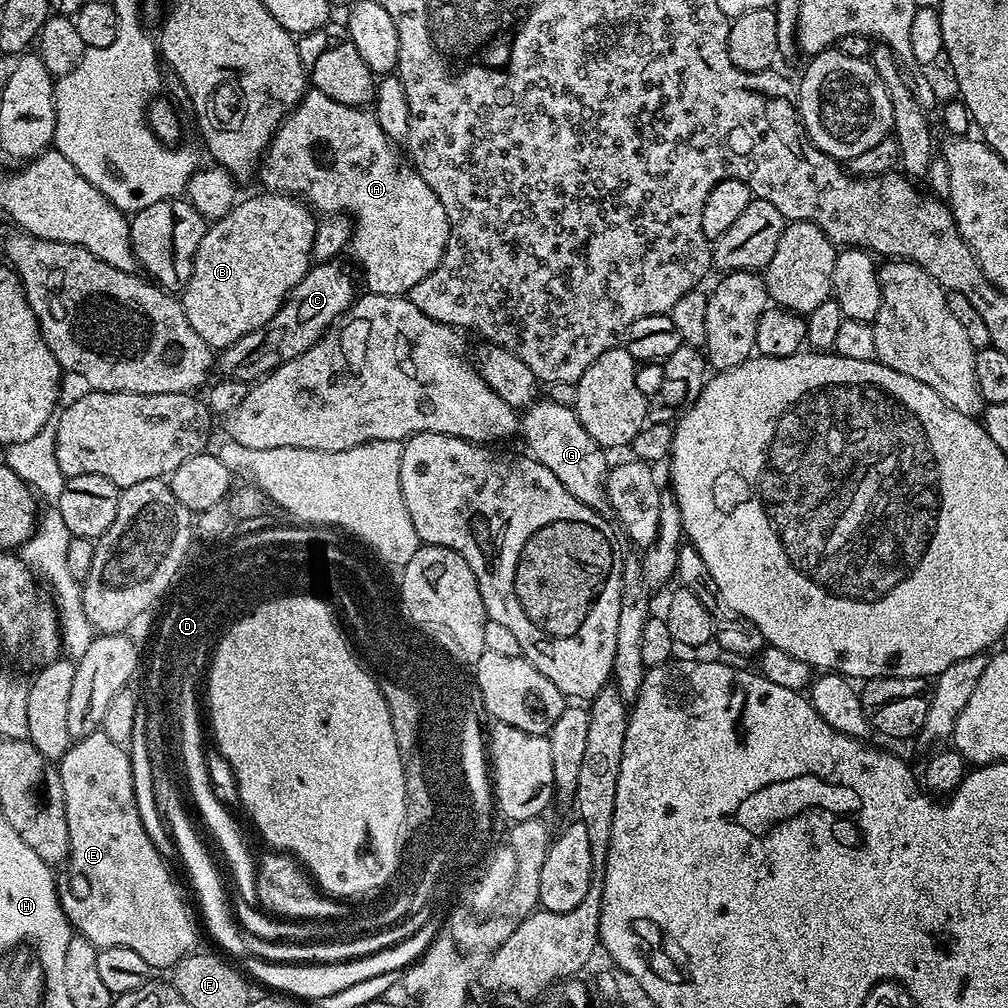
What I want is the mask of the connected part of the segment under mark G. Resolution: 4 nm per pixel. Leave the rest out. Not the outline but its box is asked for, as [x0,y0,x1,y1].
[518,398,610,514]

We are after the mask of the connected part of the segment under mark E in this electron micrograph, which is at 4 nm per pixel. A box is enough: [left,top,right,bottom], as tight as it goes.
[58,730,197,970]

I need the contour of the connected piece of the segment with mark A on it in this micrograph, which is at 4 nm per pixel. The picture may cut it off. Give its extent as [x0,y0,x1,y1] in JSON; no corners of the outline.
[258,90,450,296]

